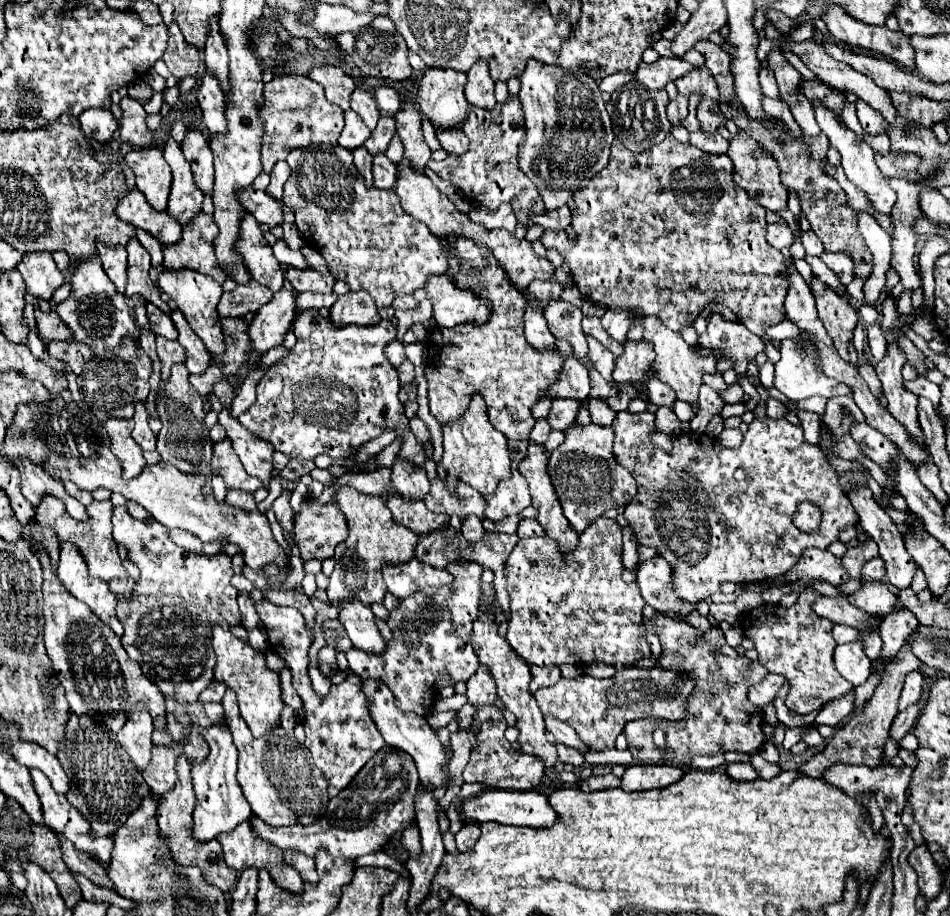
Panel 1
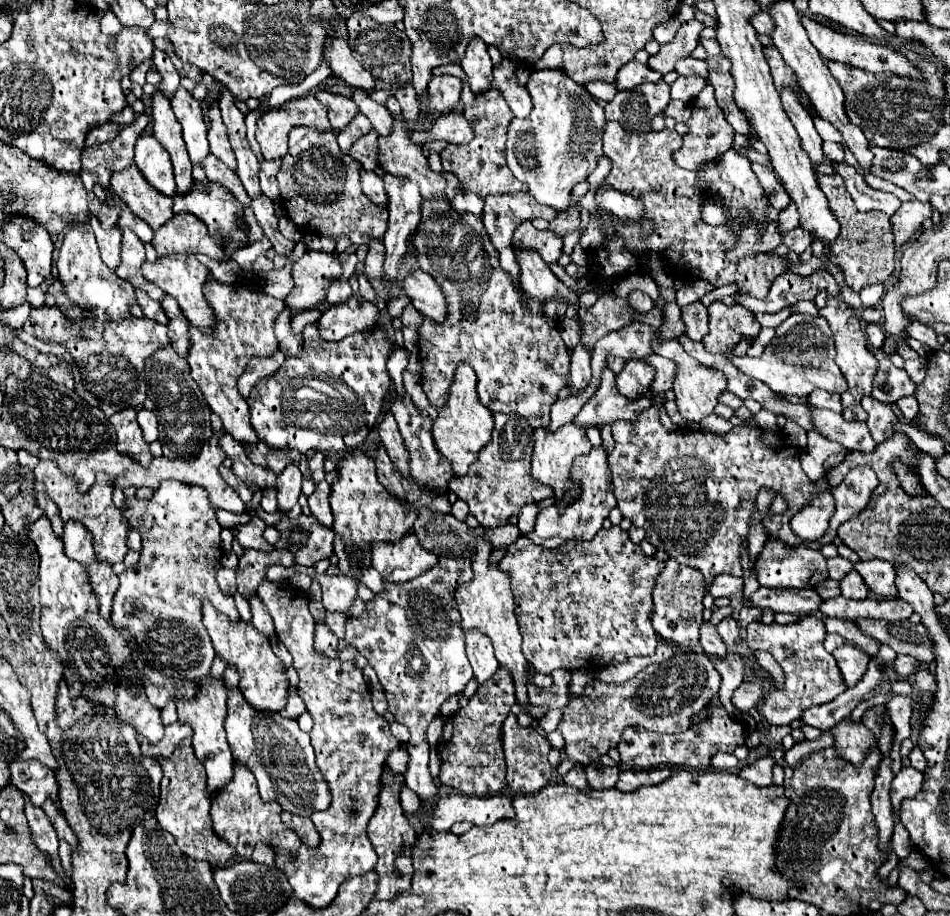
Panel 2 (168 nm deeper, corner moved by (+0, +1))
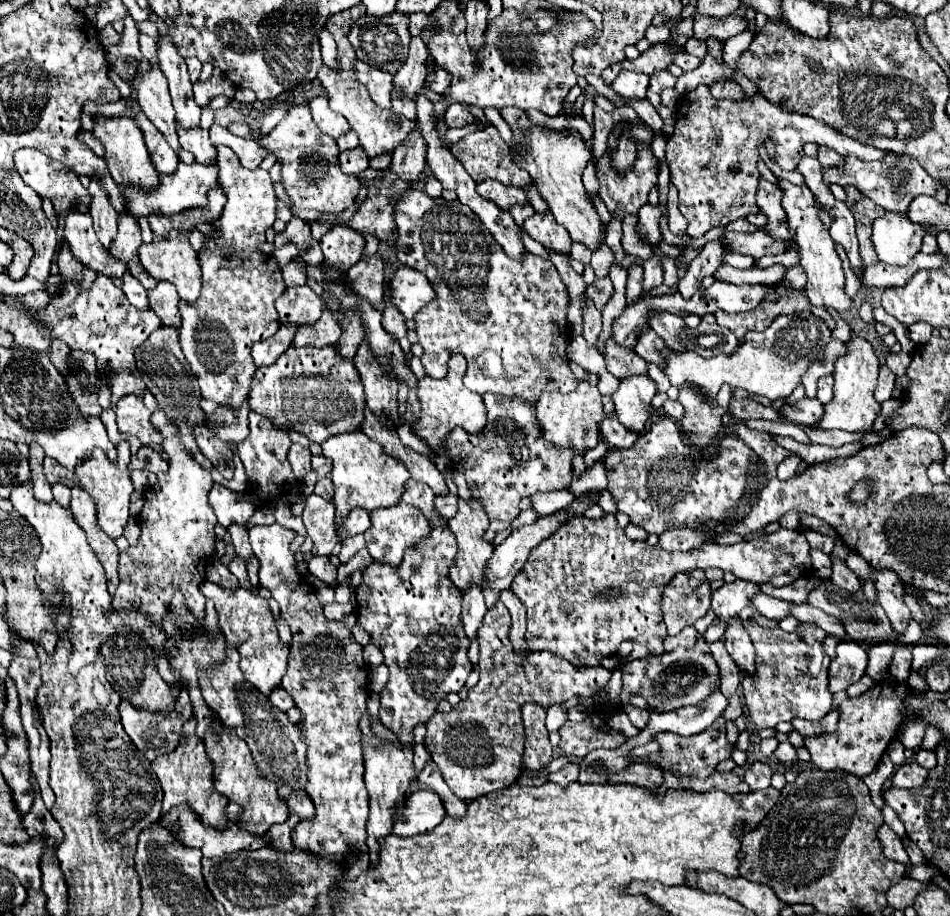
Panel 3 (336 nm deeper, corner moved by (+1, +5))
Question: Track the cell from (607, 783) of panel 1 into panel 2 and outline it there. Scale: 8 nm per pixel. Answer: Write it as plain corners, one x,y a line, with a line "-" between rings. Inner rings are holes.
576,763
564,777
562,777
562,781
566,783
566,785
572,785
572,787
576,787
576,789
590,789
588,787
588,783
586,783
586,775
584,775
584,767
580,765
580,763

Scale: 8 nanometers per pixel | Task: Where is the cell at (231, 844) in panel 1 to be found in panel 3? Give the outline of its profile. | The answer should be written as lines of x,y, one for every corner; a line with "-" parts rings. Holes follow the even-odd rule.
223,727
221,739
213,739
213,735
209,735
209,739
205,739
205,749
207,757
213,763
213,781
217,793
241,807
237,827
253,835
261,835
261,831
267,831
271,825
283,823
289,817
289,809
285,809
285,803
281,803
275,783
269,783
257,775
247,743
243,739
237,739
237,735
229,731
229,727

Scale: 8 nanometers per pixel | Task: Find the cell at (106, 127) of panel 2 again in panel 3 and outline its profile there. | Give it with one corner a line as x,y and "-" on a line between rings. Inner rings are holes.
81,130
79,133
79,140
83,141
97,157
101,157
103,155
103,145
99,143
99,139
93,135
93,131
84,131

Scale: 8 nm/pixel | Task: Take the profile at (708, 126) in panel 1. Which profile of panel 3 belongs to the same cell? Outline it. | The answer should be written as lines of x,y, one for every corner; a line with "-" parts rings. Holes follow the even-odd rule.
699,85
697,89
689,91
689,95
683,95
681,105
675,111
675,131
667,143
671,183
679,189
679,211
689,221
689,237
701,237
713,227
725,227
735,219
745,219
751,213
759,213
755,203
759,183
757,147
763,145
767,137
775,141
775,161
785,171
796,169
803,157
803,145
809,141
831,147
843,157
855,155
865,163
885,159
891,153
841,135
831,125
813,117
783,111
761,95
751,101
731,103
729,99
715,99
707,85

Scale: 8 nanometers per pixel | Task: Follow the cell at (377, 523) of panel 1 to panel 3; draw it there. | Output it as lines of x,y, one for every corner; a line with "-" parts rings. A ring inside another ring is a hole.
343,433
327,439
321,443
323,455
333,461
333,505
335,505
335,525
343,527
345,517
355,509
361,507
365,511
375,511
381,507
393,507
401,501
401,491
405,491
405,479
409,479
409,471
397,459
389,459
379,447
377,441
369,439
365,433

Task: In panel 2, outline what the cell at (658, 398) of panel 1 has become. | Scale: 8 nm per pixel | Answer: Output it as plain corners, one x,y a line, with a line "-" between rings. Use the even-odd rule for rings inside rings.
648,355
648,357
644,357
644,361
650,367
654,367
654,371
656,371
656,379
652,383
652,393
658,395
658,393
670,391
672,383
674,383
674,375
676,375
676,363
672,359
666,359
660,355

